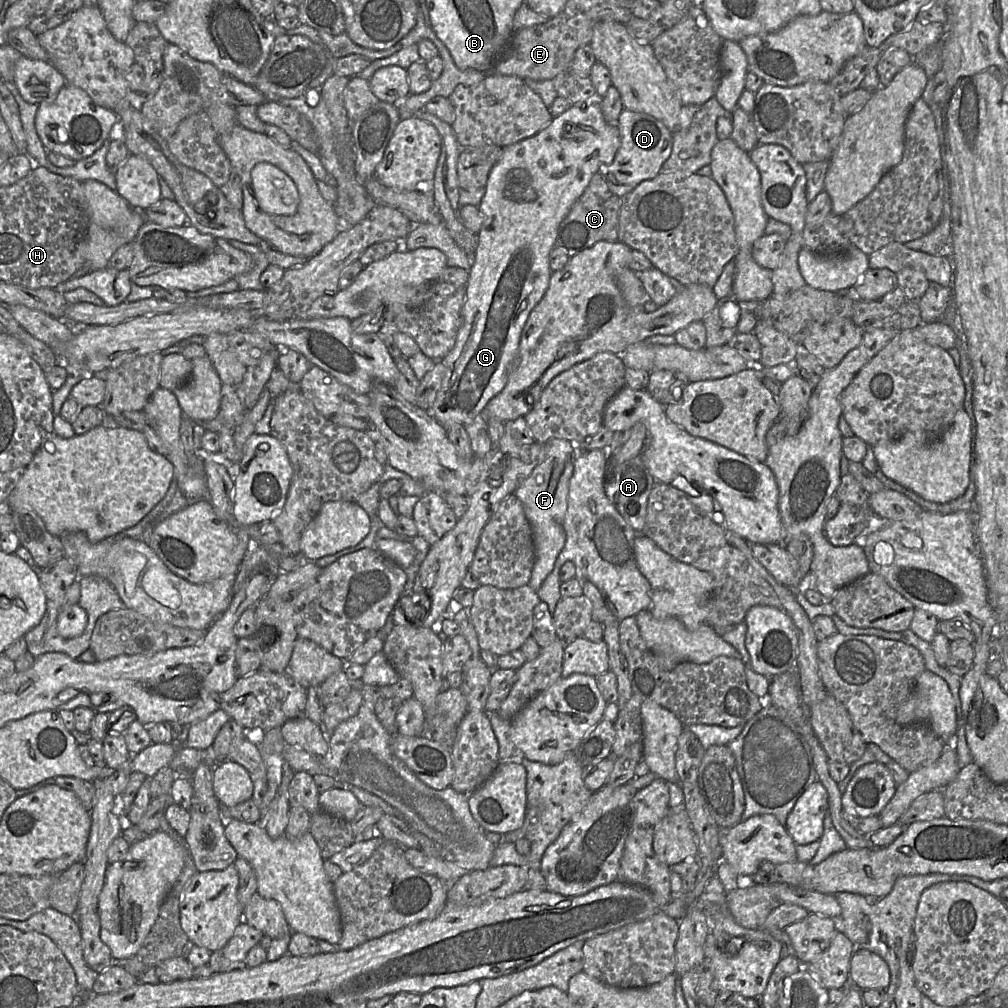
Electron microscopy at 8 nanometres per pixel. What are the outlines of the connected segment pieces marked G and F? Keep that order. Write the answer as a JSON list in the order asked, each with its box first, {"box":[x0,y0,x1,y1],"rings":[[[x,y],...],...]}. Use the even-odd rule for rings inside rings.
[{"box":[425,99,619,425],"rings":[[[595,99],[581,105],[572,104],[564,113],[553,117],[551,123],[537,134],[502,147],[502,156],[490,172],[486,193],[479,206],[483,223],[478,233],[473,264],[468,271],[462,323],[453,349],[441,361],[445,366],[441,389],[433,405],[425,410],[441,425],[471,422],[505,387],[524,325],[549,286],[552,273],[549,255],[556,246],[559,226],[592,176],[598,172],[599,166],[613,162],[619,146],[619,128],[605,121],[600,99]]]},{"box":[514,438,577,592],"rings":[[[554,438],[543,444],[545,458],[531,475],[515,490],[514,495],[521,501],[525,515],[531,525],[535,547],[535,562],[528,586],[537,592],[553,570],[555,560],[564,547],[566,534],[563,527],[567,511],[569,481],[577,458],[576,444],[566,439]]]}]

